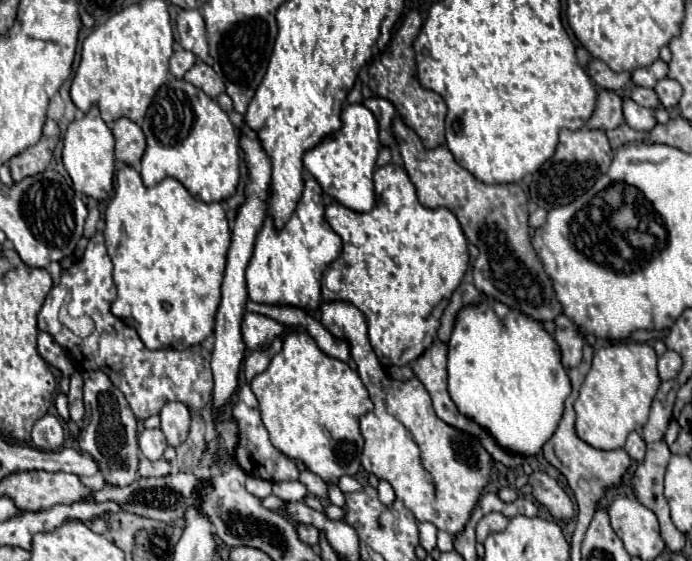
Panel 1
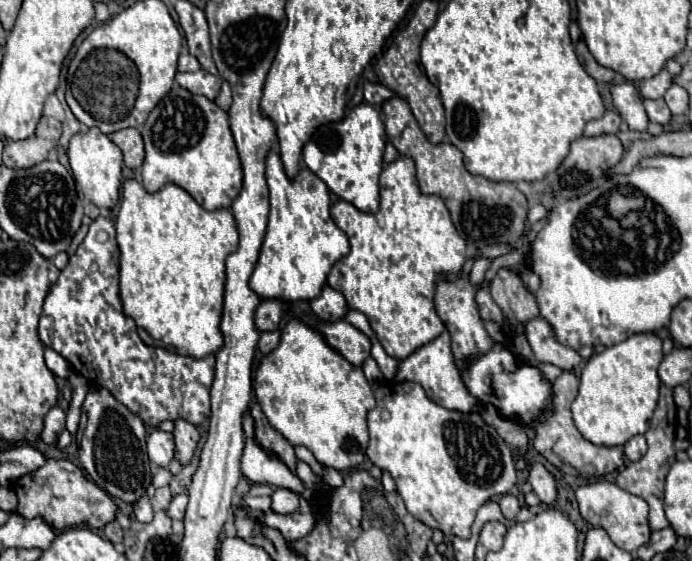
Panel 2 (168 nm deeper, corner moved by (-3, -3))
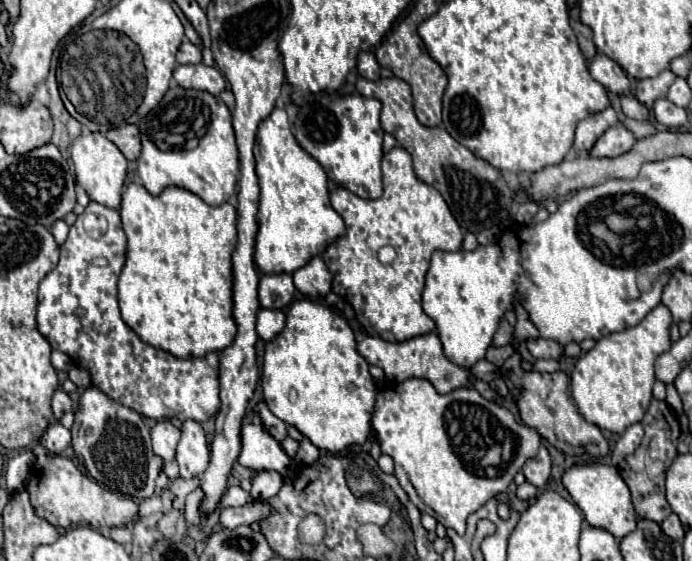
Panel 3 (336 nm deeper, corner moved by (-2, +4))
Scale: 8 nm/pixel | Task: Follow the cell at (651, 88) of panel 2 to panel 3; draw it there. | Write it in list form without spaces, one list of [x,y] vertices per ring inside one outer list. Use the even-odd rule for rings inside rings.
[[[665,69],[661,71],[657,77],[651,77],[651,79],[641,79],[637,83],[637,89],[635,89],[635,97],[639,99],[639,103],[643,103],[645,107],[653,107],[653,101],[661,99],[667,95],[669,91],[669,85],[675,81],[675,73],[671,69]]]

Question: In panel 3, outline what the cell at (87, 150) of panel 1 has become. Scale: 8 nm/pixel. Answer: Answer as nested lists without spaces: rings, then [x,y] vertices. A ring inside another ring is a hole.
[[[87,133],[73,141],[71,159],[75,165],[77,183],[87,191],[91,201],[97,201],[111,209],[119,209],[121,191],[123,191],[123,185],[127,179],[127,159],[123,157],[123,153],[101,133]]]

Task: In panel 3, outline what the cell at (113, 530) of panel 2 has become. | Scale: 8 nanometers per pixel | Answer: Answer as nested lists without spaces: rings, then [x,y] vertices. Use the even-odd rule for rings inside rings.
[[[113,527],[109,537],[111,537],[113,541],[121,543],[121,545],[127,545],[127,543],[131,543],[131,531],[129,531],[127,527]]]

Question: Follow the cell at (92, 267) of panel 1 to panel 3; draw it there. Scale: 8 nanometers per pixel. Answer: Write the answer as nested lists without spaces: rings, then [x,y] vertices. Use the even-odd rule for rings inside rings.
[[[91,201],[91,203],[85,207],[85,213],[99,213],[99,215],[103,215],[103,217],[109,221],[109,229],[107,229],[107,233],[105,233],[103,237],[99,237],[99,239],[87,237],[87,233],[85,233],[85,229],[83,229],[83,215],[79,215],[77,221],[75,221],[75,225],[69,229],[67,241],[61,245],[61,259],[59,259],[57,267],[55,267],[53,271],[49,271],[47,277],[45,277],[45,279],[41,281],[41,285],[39,285],[37,325],[39,325],[41,335],[49,339],[49,343],[53,345],[53,349],[57,349],[57,351],[69,355],[73,363],[85,367],[85,369],[91,373],[91,377],[93,377],[93,387],[101,389],[101,391],[103,391],[107,397],[111,397],[113,401],[117,401],[117,403],[121,403],[121,405],[125,405],[125,407],[135,409],[135,411],[141,413],[143,417],[151,417],[151,419],[157,419],[157,421],[159,421],[159,419],[177,417],[179,421],[193,419],[193,421],[199,421],[199,423],[211,419],[211,417],[219,411],[219,407],[221,407],[221,399],[219,399],[219,353],[207,353],[205,357],[199,357],[199,359],[177,359],[175,355],[171,355],[171,353],[167,353],[167,351],[161,351],[161,349],[155,349],[155,347],[151,347],[151,345],[147,345],[147,343],[143,343],[143,341],[139,339],[139,335],[121,319],[121,311],[119,311],[119,303],[117,303],[117,281],[119,281],[121,269],[123,269],[123,265],[125,265],[125,247],[127,247],[125,233],[123,233],[123,227],[121,227],[119,211],[109,209],[109,207],[105,207],[105,205],[99,205],[99,203]]]

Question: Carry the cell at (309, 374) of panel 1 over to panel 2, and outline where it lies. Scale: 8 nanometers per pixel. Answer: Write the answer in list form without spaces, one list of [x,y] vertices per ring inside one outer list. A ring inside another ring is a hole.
[[[300,320],[288,322],[288,326],[282,330],[282,340],[278,348],[264,356],[256,370],[254,394],[270,426],[278,430],[292,446],[308,448],[322,466],[344,472],[362,464],[368,448],[366,414],[376,406],[374,392],[366,382],[362,368],[352,366],[346,358],[332,350],[314,328],[306,326]]]

